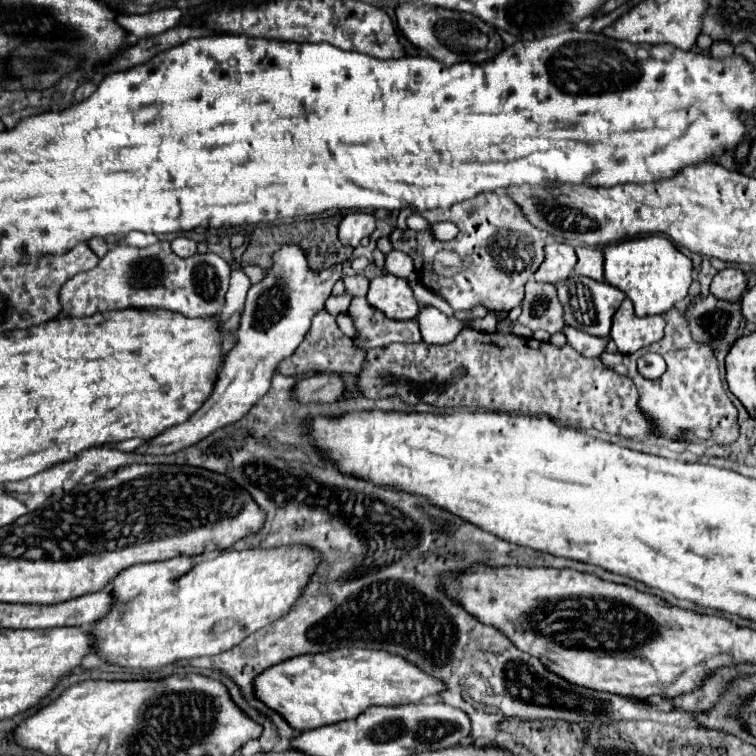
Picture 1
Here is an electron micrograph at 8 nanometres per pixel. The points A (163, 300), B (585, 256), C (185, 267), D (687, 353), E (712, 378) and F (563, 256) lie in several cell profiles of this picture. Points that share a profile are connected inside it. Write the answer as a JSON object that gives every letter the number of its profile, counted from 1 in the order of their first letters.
{"A":1,"B":2,"C":1,"D":3,"E":3,"F":4}

